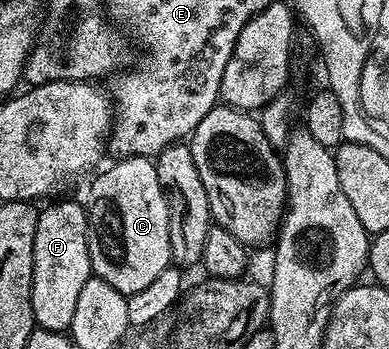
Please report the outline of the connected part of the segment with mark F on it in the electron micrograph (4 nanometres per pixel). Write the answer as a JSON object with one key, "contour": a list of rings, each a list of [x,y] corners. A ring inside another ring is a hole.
{"contour":[[[80,202],[53,203],[50,207],[40,208],[33,242],[33,288],[31,289],[33,322],[40,330],[62,333],[69,330],[71,317],[75,317],[75,305],[79,301],[79,293],[93,275],[93,266],[89,260],[88,229],[89,222],[85,216],[85,208]]]}

